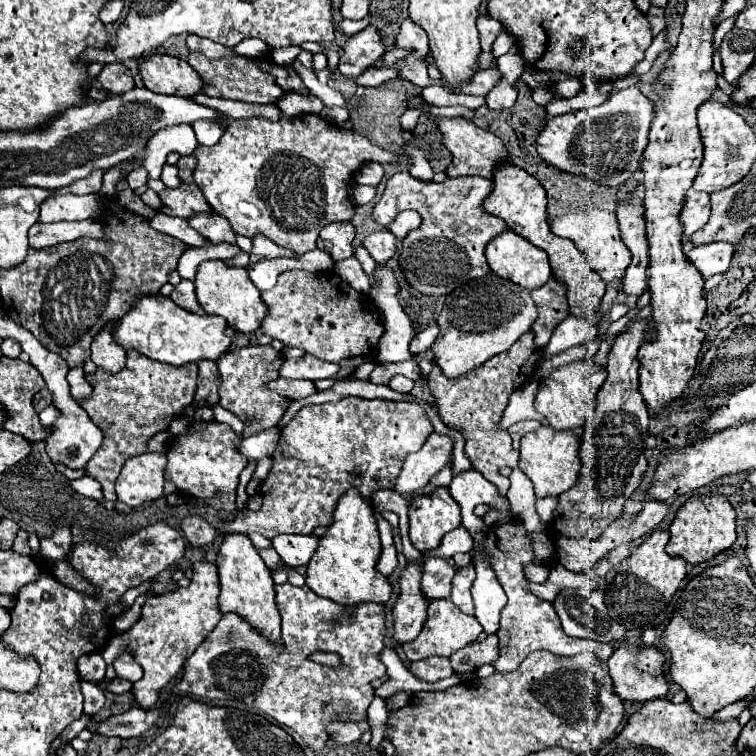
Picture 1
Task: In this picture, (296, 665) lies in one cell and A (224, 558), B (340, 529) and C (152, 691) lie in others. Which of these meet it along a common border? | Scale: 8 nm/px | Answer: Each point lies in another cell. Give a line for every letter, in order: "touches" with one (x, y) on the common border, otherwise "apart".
A: touches (258, 631)
B: touches (338, 603)
C: touches (199, 644)

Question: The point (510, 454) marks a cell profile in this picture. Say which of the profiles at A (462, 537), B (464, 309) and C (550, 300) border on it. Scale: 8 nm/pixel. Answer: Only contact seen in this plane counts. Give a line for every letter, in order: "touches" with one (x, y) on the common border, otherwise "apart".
A: apart
B: touches (482, 363)
C: touches (534, 341)

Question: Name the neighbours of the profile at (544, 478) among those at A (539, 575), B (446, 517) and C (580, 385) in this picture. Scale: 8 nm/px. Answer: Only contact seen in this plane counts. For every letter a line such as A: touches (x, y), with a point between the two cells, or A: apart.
A: apart
B: apart
C: touches (556, 429)

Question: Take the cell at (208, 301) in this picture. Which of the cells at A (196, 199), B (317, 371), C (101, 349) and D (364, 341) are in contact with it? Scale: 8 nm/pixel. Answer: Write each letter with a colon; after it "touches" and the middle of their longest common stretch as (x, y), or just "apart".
A: apart
B: apart
C: apart
D: touches (267, 312)

